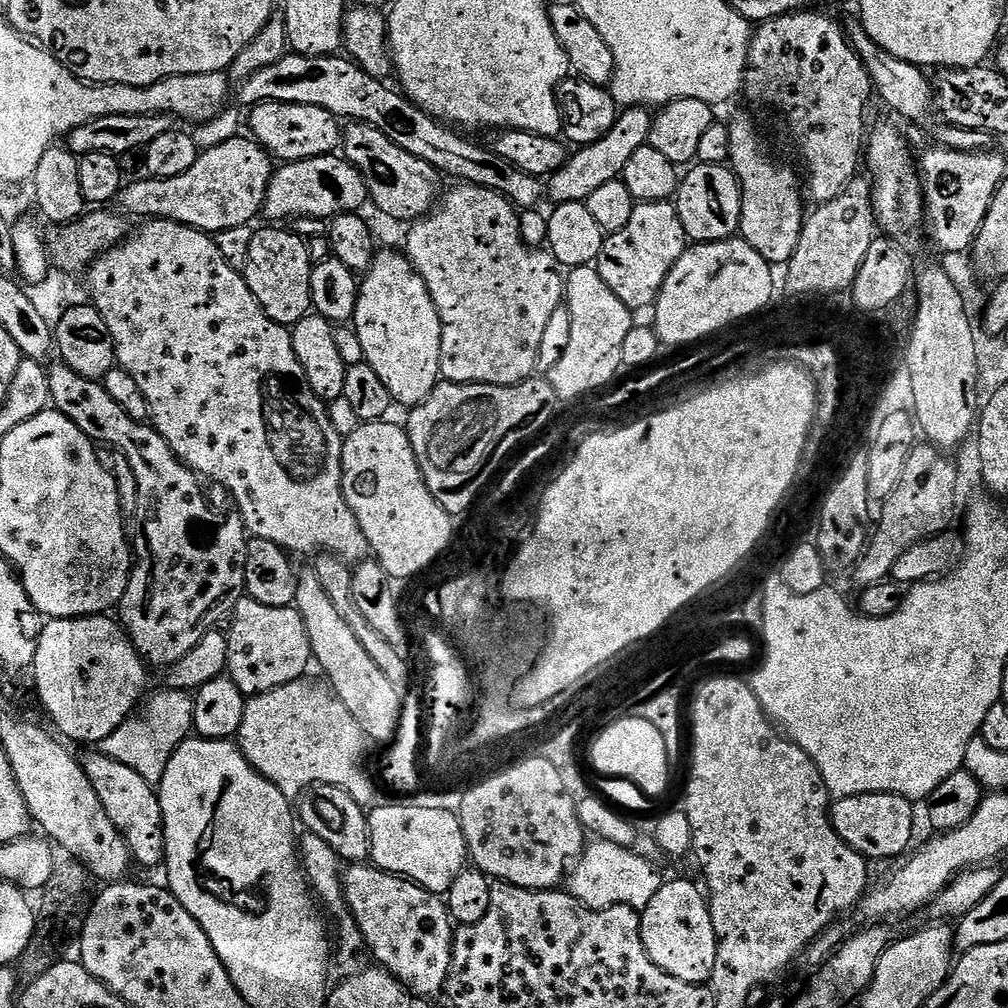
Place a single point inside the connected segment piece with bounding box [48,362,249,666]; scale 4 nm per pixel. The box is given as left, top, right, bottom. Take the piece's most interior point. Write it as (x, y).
(189, 571)

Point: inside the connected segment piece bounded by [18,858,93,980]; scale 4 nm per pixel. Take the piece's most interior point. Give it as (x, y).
(64, 903)

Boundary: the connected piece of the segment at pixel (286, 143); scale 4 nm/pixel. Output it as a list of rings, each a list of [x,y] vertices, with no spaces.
[[[270,102],[258,104],[251,109],[246,124],[252,127],[251,139],[255,140],[269,156],[280,162],[293,160],[305,160],[306,158],[318,158],[319,156],[333,155],[342,144],[342,124],[337,117],[330,114],[330,110],[322,110],[322,106],[302,106],[301,104],[283,104],[282,102]]]

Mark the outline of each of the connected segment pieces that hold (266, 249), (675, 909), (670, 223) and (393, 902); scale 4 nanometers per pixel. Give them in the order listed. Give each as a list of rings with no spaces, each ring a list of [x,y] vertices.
[[[268,226],[254,231],[254,242],[250,242],[250,258],[242,273],[250,286],[254,298],[266,310],[274,322],[291,326],[313,311],[312,270],[313,263],[308,253],[305,237],[287,232],[284,226]]]
[[[665,879],[658,894],[654,894],[654,898],[650,898],[650,902],[640,912],[640,937],[642,946],[646,946],[646,954],[650,962],[654,962],[654,966],[666,970],[666,974],[674,974],[674,978],[682,978],[682,982],[708,984],[714,970],[718,933],[714,930],[714,922],[708,909],[709,901],[701,885],[697,884],[691,884],[688,880]]]
[[[666,200],[649,204],[637,203],[634,214],[630,214],[630,222],[626,222],[622,230],[611,233],[605,239],[600,259],[594,267],[602,274],[606,286],[610,286],[610,290],[614,290],[614,294],[618,294],[620,301],[628,308],[651,309],[670,270],[678,262],[678,258],[682,258],[684,249],[689,244],[675,203]]]
[[[356,862],[351,866],[345,867],[342,872],[344,881],[344,897],[348,903],[348,909],[352,911],[353,918],[358,922],[360,933],[364,939],[367,951],[372,951],[372,956],[377,965],[387,968],[392,976],[396,977],[413,997],[416,996],[436,996],[445,991],[448,983],[448,975],[450,974],[450,966],[452,965],[452,938],[454,935],[454,921],[448,914],[447,903],[437,893],[428,892],[420,884],[415,884],[412,880],[405,880],[403,876],[395,876],[393,872],[383,872],[381,868],[373,866],[368,862]]]

